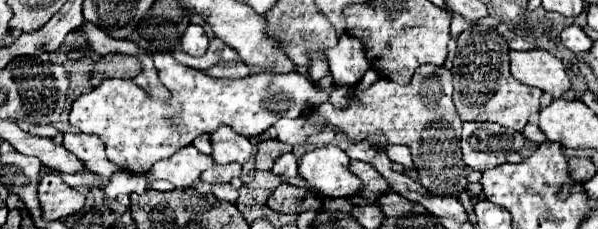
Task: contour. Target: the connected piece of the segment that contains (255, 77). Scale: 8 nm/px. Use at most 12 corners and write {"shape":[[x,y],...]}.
{"shape":[[152,54],[174,94],[131,79],[78,96],[70,124],[146,174],[222,124],[252,138],[316,104],[300,72],[212,78]]}

